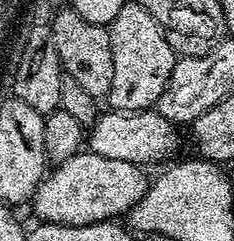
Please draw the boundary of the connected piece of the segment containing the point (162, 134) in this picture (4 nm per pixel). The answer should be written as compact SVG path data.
M105 110L97 117L97 121L88 129L87 148L95 154L103 154L103 158L119 158L119 162L131 162L138 166L157 164L160 160L172 161L181 148L181 136L178 125L163 118L156 110L143 112L118 112Z

